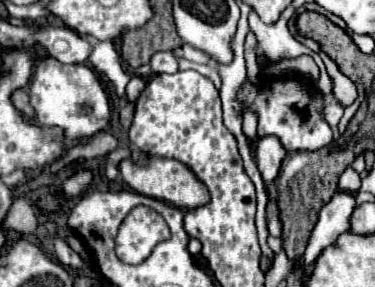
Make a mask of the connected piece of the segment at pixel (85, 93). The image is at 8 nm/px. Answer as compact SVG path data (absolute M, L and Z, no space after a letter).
M52 57L42 59L32 75L30 87L28 87L30 103L36 111L38 123L50 127L58 125L64 127L66 137L70 141L78 139L88 139L102 129L108 127L110 123L110 103L104 93L104 87L98 79L98 75L84 63L78 65L62 65Z

